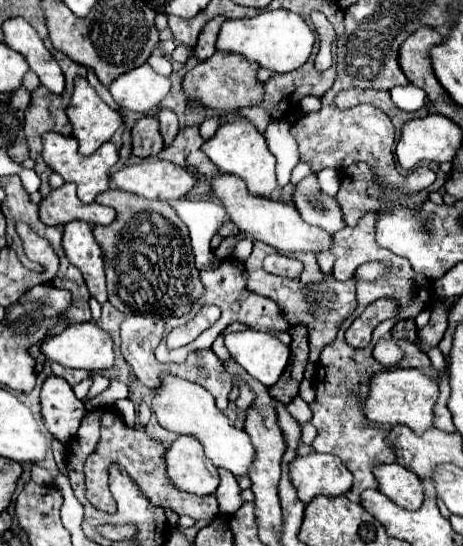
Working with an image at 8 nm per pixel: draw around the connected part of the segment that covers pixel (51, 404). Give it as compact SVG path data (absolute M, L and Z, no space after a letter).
M56 375L44 379L40 405L42 419L48 431L60 443L68 443L78 431L82 417L86 415L86 405L80 399L76 399L72 387Z

